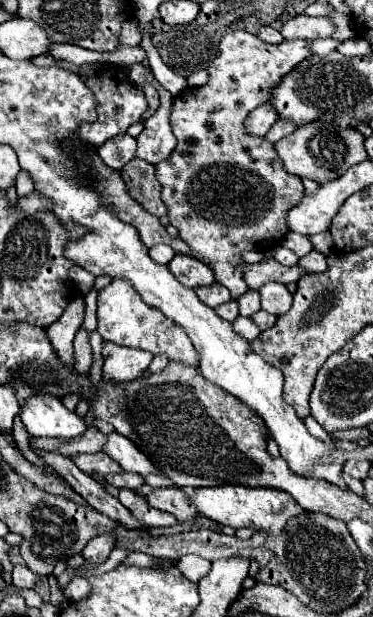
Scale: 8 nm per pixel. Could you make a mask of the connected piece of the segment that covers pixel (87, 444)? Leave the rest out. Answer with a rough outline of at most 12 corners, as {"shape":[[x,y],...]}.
{"shape":[[97,428],[79,438],[31,438],[35,448],[67,456],[95,454],[107,444]]}

